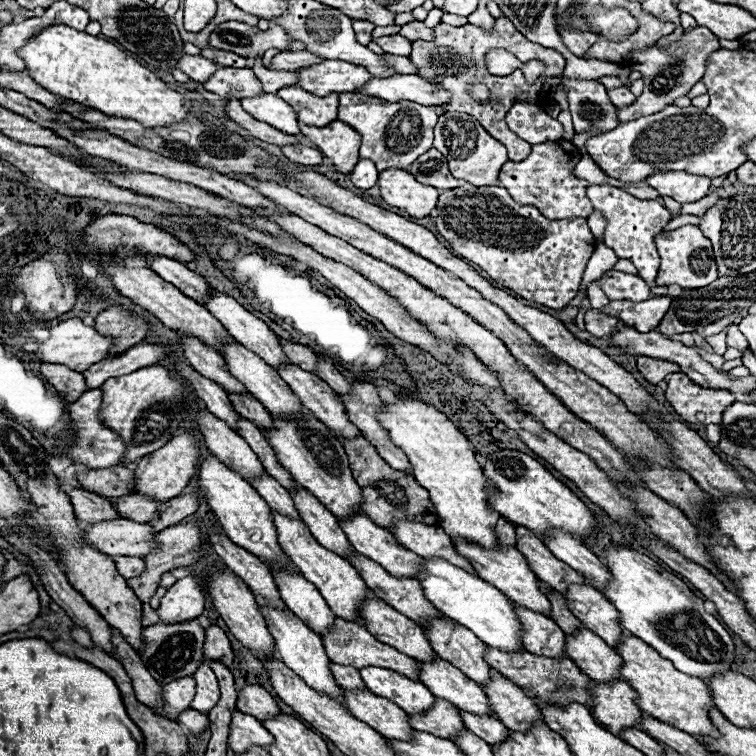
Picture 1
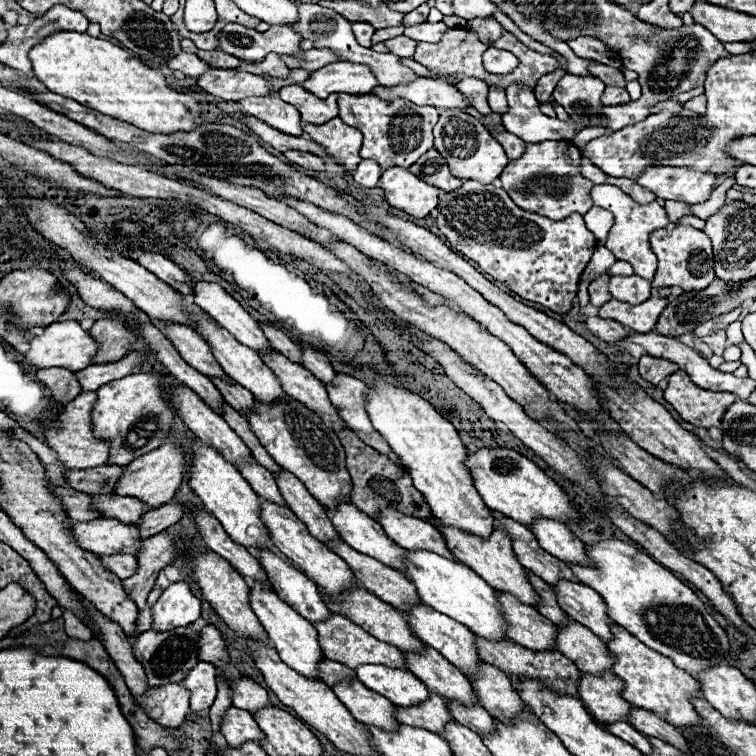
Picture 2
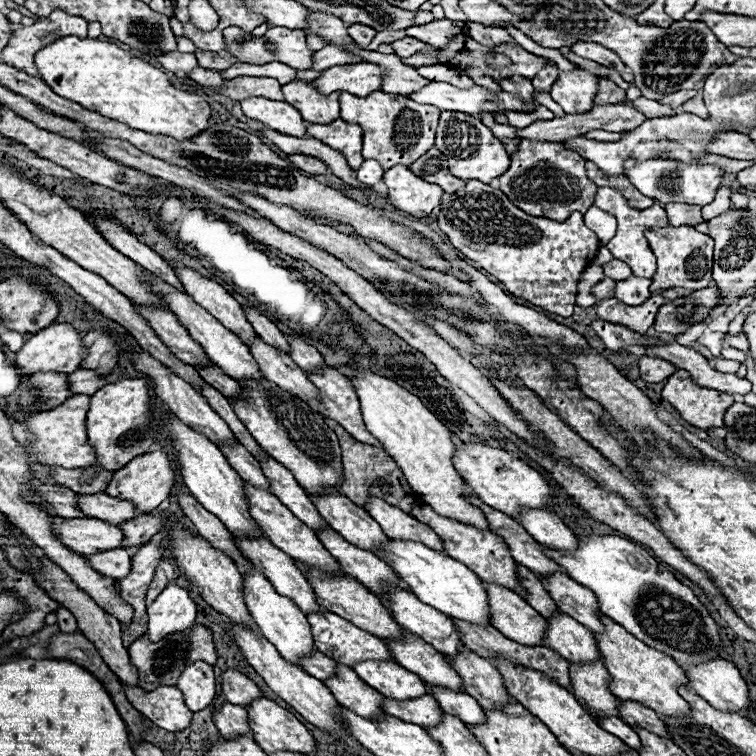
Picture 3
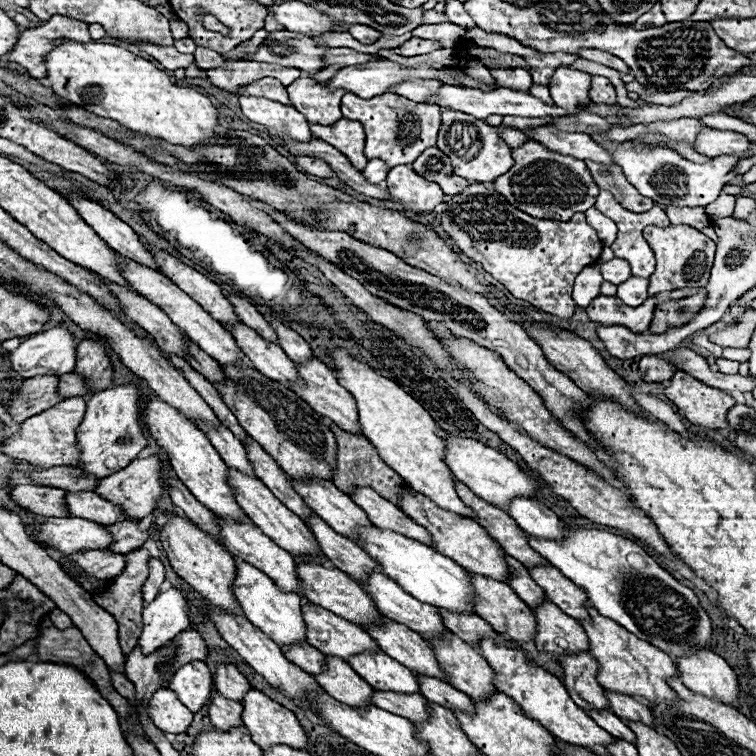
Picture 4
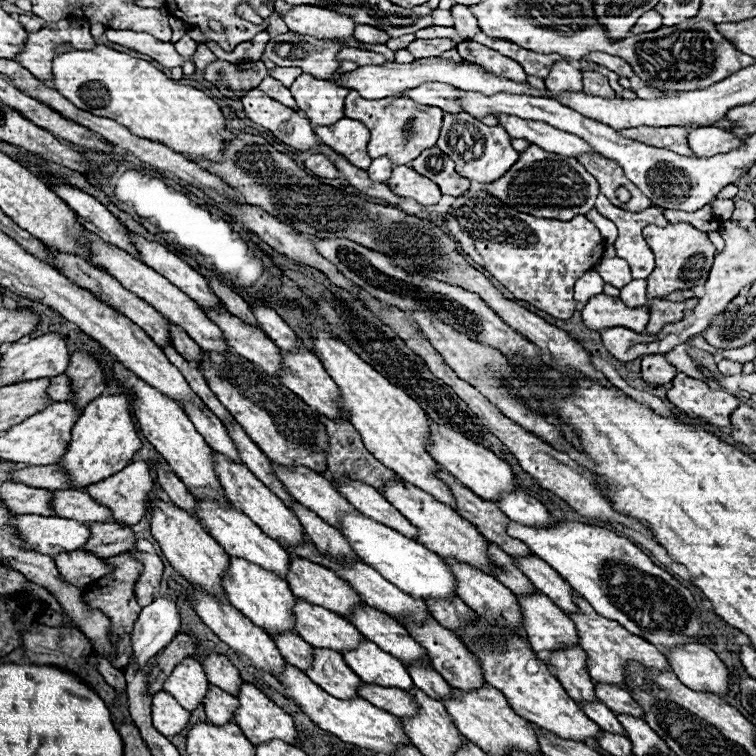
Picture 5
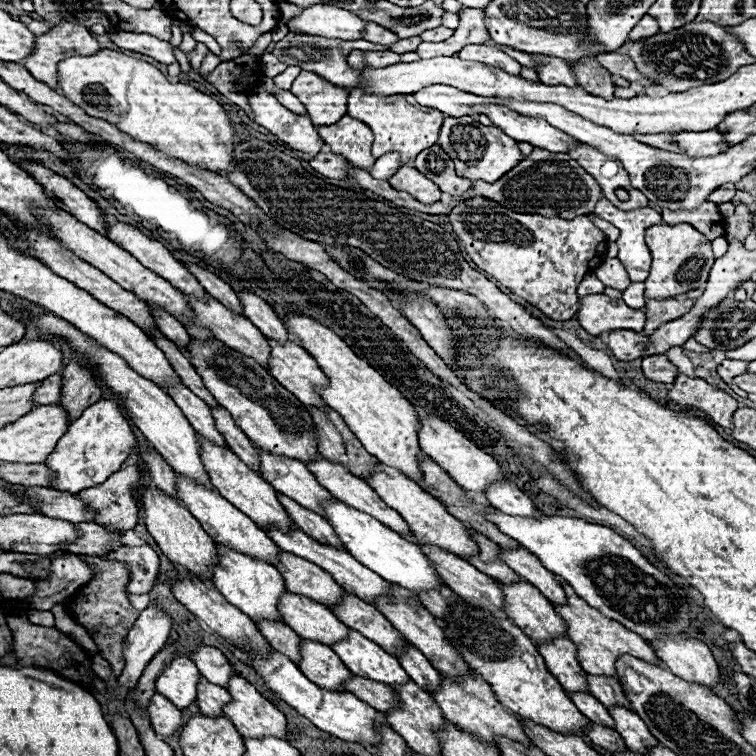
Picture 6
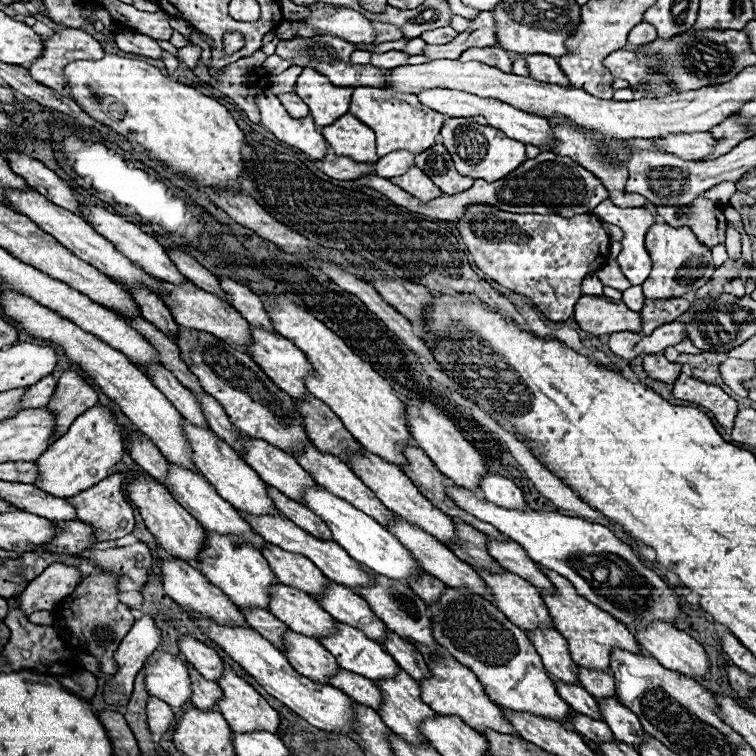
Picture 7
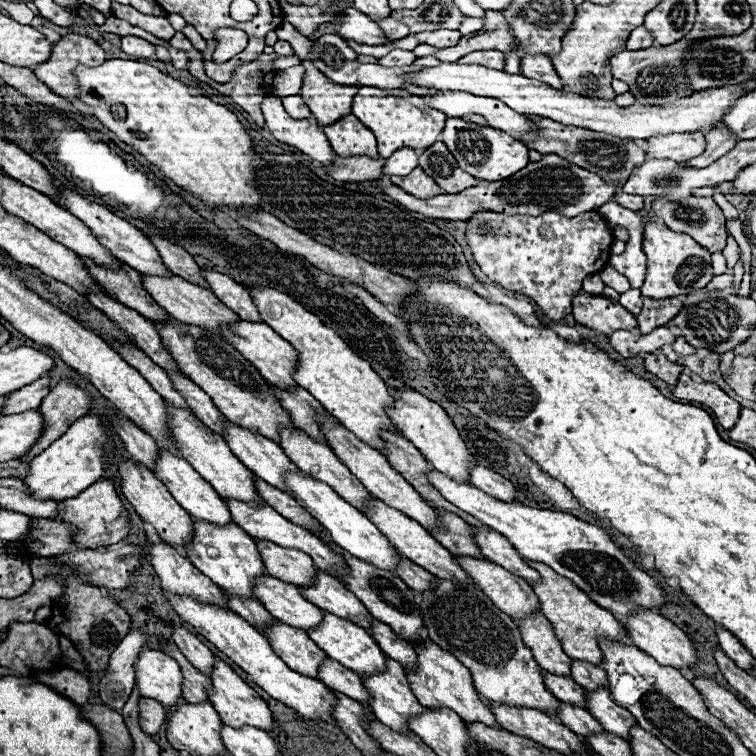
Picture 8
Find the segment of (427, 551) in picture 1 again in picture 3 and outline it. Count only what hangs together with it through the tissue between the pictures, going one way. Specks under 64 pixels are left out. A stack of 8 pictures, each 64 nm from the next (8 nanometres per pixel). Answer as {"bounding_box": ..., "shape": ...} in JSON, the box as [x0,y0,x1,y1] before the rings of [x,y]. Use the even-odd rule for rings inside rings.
{"bounding_box":[368,500,444,552],"shape":[[[370,500],[368,512],[382,526],[388,538],[404,540],[404,542],[422,542],[424,546],[436,552],[444,552],[444,544],[436,536],[436,532],[430,526],[420,524],[416,518],[408,516],[406,512],[400,512],[400,508],[392,508],[390,504],[384,504],[384,500]]]}

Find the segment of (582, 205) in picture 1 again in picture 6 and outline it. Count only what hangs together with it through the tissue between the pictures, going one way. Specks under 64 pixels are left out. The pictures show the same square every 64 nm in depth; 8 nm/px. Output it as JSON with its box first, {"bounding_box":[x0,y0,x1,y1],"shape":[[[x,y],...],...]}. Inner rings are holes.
{"bounding_box":[458,148,602,220],"shape":[[[534,148],[530,156],[520,160],[498,182],[484,184],[482,180],[476,180],[468,192],[458,196],[458,200],[466,200],[472,196],[496,200],[504,208],[522,214],[542,214],[572,220],[580,214],[592,214],[596,200],[602,196],[602,190],[598,182],[588,172],[584,172],[584,168],[580,168],[580,164],[576,164],[576,160],[572,160],[570,156],[556,156],[554,152]]]}

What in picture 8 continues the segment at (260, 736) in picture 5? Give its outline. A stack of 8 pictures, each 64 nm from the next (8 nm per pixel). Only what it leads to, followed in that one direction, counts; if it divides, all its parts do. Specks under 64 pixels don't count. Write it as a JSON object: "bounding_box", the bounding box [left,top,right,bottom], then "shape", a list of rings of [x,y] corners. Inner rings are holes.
{"bounding_box":[210,660,272,730],"shape":[[[218,660],[214,666],[214,674],[212,674],[212,694],[210,694],[210,702],[212,706],[218,710],[222,722],[226,726],[232,728],[242,728],[242,726],[254,726],[254,728],[262,728],[262,730],[270,730],[272,728],[272,712],[266,706],[266,702],[258,696],[256,690],[252,690],[226,662]]]}

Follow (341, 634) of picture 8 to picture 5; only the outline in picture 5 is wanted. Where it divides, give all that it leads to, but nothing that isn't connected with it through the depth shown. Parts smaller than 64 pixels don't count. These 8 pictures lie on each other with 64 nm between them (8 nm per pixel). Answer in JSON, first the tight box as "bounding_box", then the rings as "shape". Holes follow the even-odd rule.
{"bounding_box":[344,640,414,690],"shape":[[[364,640],[364,644],[360,644],[360,648],[354,648],[352,652],[344,652],[344,660],[368,684],[400,690],[414,688],[406,666],[394,656],[382,652],[370,640]]]}

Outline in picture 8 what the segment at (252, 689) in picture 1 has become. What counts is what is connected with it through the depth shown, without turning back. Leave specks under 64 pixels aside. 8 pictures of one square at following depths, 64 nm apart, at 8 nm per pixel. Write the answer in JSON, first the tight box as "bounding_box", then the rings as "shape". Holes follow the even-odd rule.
{"bounding_box":[172,628,216,676],"shape":[[[178,628],[172,634],[176,646],[180,648],[180,652],[206,676],[212,676],[214,664],[216,664],[216,656],[212,654],[212,650],[208,650],[194,634],[190,634],[186,628]]]}

